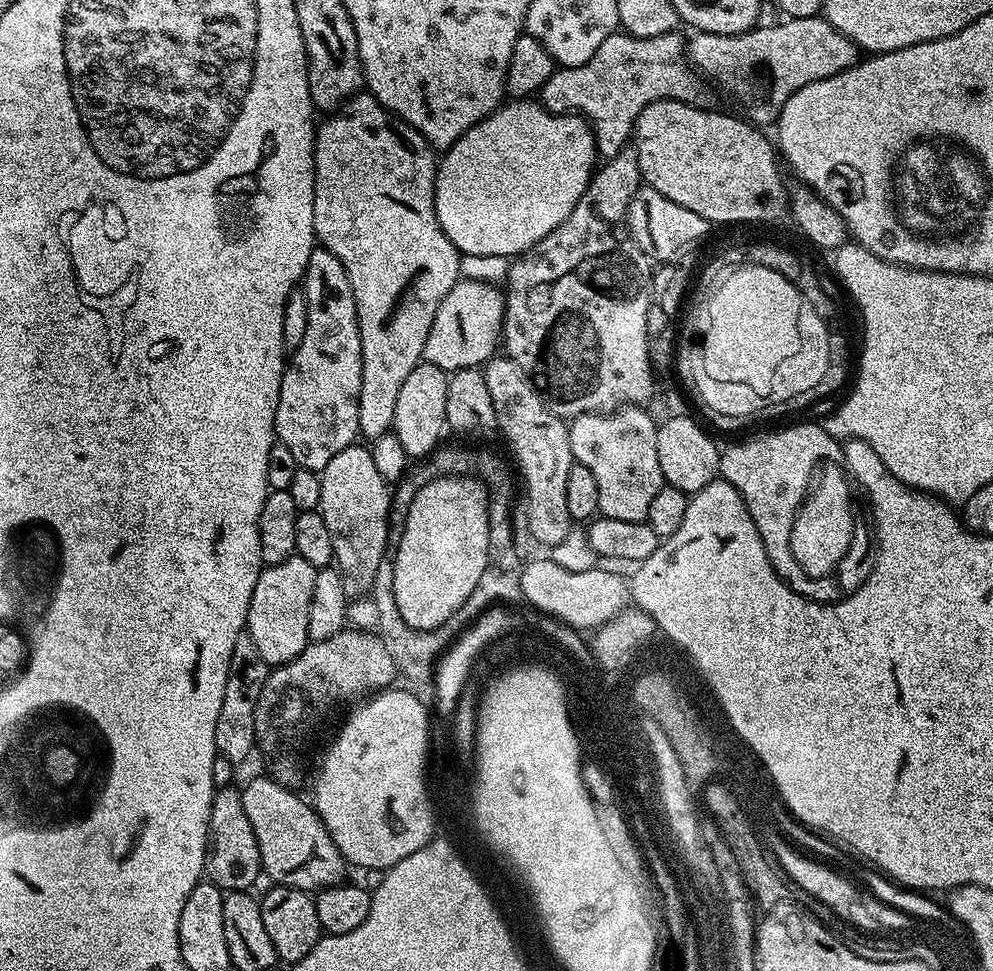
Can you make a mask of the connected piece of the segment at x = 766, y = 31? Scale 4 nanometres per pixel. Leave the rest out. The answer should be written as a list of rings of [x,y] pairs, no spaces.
[[[823,15],[807,16],[806,18],[781,19],[781,24],[772,24],[769,28],[757,26],[742,34],[710,34],[696,32],[693,40],[686,44],[688,63],[707,78],[717,89],[721,88],[734,103],[737,104],[739,115],[749,124],[757,126],[775,125],[780,118],[780,107],[789,100],[802,86],[810,82],[818,82],[822,78],[830,78],[861,59],[861,49],[850,38],[843,36],[834,25],[824,19]]]

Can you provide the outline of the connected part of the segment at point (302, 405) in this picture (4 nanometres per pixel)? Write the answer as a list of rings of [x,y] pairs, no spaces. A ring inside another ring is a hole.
[[[319,246],[313,247],[310,254],[310,262],[304,271],[302,291],[308,303],[306,335],[302,337],[302,346],[298,346],[298,350],[291,353],[284,370],[282,386],[278,394],[275,439],[282,446],[286,446],[286,450],[290,450],[290,454],[294,454],[296,465],[301,468],[309,468],[311,472],[320,472],[326,466],[326,462],[330,462],[330,458],[334,458],[334,454],[338,454],[347,448],[352,448],[357,443],[357,441],[355,442],[356,436],[359,437],[361,435],[360,423],[358,422],[358,402],[360,401],[360,391],[362,390],[362,338],[358,330],[358,314],[354,306],[354,290],[350,290],[350,278],[346,278],[346,270],[342,266],[342,262],[338,262],[338,258],[334,258],[334,254],[330,254],[330,250]]]

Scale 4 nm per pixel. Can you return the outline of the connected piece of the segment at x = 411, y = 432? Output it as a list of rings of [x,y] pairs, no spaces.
[[[422,362],[410,370],[402,390],[398,393],[398,402],[394,406],[394,422],[391,432],[402,442],[402,450],[410,458],[427,458],[436,452],[439,440],[446,436],[446,386],[449,373],[438,366]]]

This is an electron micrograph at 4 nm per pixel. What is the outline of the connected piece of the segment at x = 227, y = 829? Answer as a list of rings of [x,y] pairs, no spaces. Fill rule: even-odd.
[[[229,786],[215,789],[208,823],[210,847],[204,859],[204,870],[207,879],[225,893],[243,892],[251,889],[256,879],[261,879],[260,855],[258,842],[254,842],[254,830],[242,811],[240,788]]]

